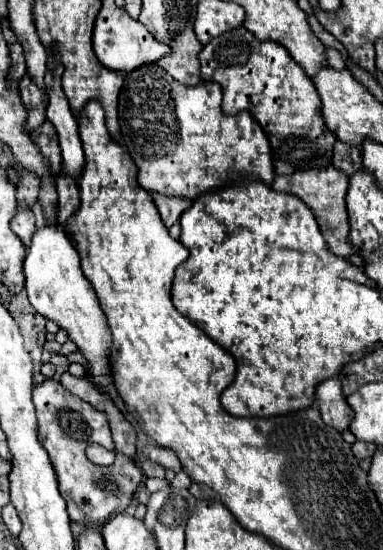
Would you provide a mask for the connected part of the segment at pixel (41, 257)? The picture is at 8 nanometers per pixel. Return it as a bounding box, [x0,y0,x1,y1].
[23,224,111,384]

